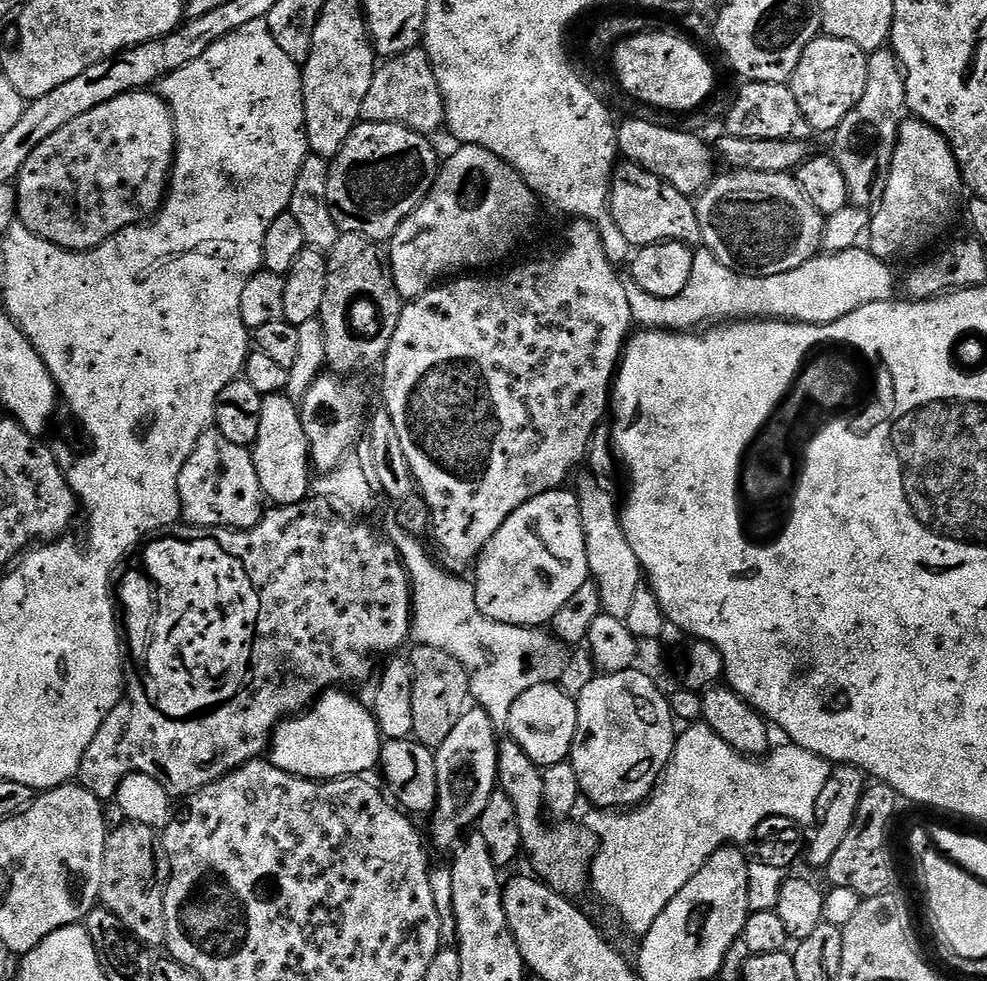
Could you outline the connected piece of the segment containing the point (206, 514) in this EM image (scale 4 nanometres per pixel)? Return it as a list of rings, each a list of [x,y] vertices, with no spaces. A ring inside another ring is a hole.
[[[209,430],[198,438],[198,446],[194,446],[194,454],[182,466],[182,474],[178,478],[178,494],[180,510],[185,525],[193,528],[234,528],[247,530],[255,528],[266,511],[264,492],[258,482],[258,470],[254,470],[252,453],[249,449],[238,446],[226,438],[226,434]]]

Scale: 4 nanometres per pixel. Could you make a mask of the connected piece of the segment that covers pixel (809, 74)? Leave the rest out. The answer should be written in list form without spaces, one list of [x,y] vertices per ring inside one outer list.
[[[823,34],[817,36],[815,40],[811,40],[806,46],[806,50],[802,50],[802,58],[794,70],[790,87],[794,98],[798,98],[798,107],[801,108],[802,114],[806,114],[806,122],[817,133],[835,133],[836,127],[842,122],[842,118],[846,118],[846,114],[850,114],[850,110],[854,110],[854,106],[858,106],[862,94],[866,94],[868,58],[869,53],[863,52],[858,46],[854,46],[854,42],[846,42],[842,38]]]

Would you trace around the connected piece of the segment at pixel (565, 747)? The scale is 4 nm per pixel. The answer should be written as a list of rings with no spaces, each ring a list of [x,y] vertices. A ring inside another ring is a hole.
[[[559,683],[543,684],[526,690],[526,694],[522,694],[522,698],[518,698],[514,706],[510,706],[506,721],[507,735],[511,740],[518,742],[518,746],[526,750],[529,758],[545,769],[571,757],[572,743],[578,730],[576,701],[571,695],[568,697],[560,687]]]

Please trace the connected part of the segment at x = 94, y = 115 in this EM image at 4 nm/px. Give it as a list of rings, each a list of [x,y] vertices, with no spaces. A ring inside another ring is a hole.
[[[141,90],[110,98],[108,102],[103,102],[100,106],[94,106],[86,114],[79,115],[78,118],[55,131],[26,159],[25,165],[20,170],[20,175],[14,181],[16,214],[19,223],[24,224],[26,230],[38,234],[38,238],[42,238],[46,242],[54,242],[54,246],[65,248],[67,252],[88,252],[91,248],[102,246],[102,242],[106,242],[114,234],[132,228],[135,224],[151,221],[159,213],[160,207],[164,205],[164,197],[168,191],[172,175],[172,161],[175,158],[176,127],[174,126],[174,118],[171,110],[168,109],[168,103],[159,94],[152,90]]]

